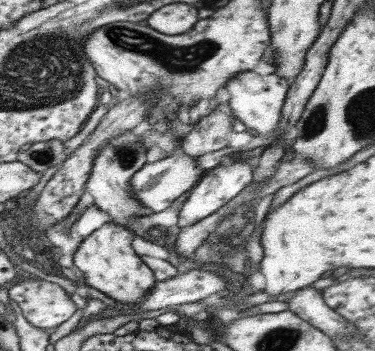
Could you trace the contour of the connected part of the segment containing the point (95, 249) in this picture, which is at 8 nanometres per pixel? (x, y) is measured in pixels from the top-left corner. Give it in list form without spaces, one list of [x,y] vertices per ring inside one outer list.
[[[109,221],[81,239],[72,255],[74,269],[83,284],[105,294],[113,302],[129,306],[137,306],[156,281],[153,272],[135,254],[131,246],[133,237],[134,234],[124,226]]]

